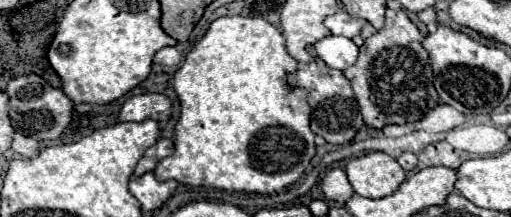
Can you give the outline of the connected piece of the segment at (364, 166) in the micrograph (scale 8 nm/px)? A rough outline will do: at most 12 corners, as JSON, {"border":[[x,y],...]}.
{"border":[[386,153],[350,159],[352,189],[370,199],[392,195],[406,179]]}

